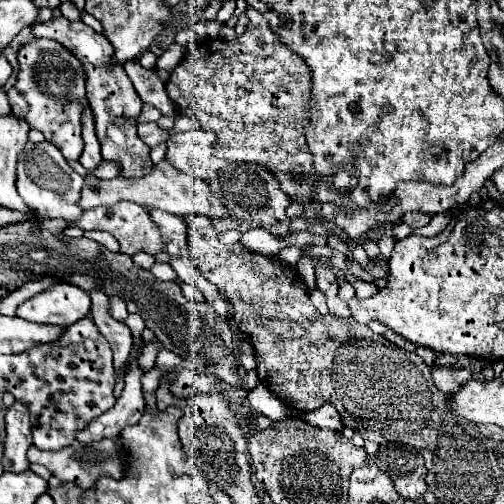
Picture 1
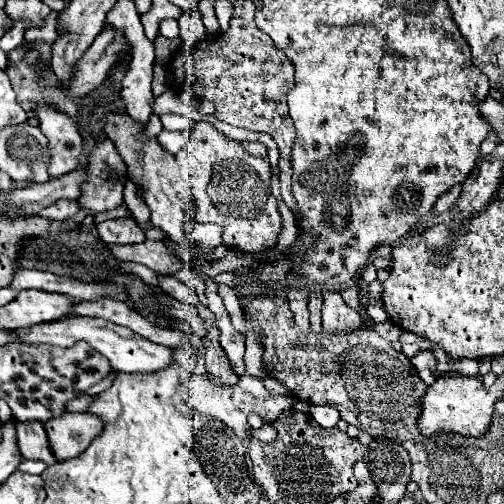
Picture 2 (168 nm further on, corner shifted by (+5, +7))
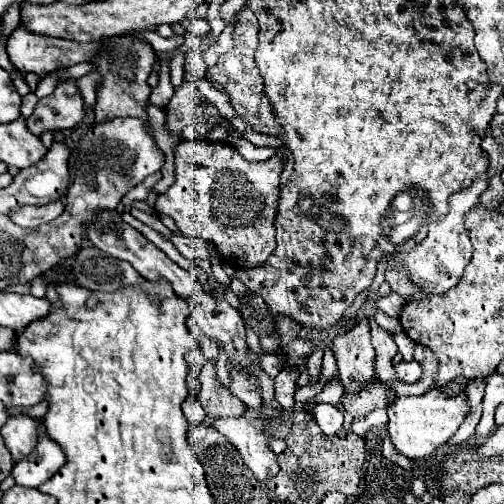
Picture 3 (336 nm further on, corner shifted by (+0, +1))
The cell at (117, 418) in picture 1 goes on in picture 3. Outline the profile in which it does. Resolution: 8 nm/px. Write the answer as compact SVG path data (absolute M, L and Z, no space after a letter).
M43 432L39 434L39 444L35 450L25 458L25 462L17 462L13 466L13 478L17 486L27 486L27 488L37 488L43 482L47 482L59 466L63 466L65 458L59 446L51 442Z

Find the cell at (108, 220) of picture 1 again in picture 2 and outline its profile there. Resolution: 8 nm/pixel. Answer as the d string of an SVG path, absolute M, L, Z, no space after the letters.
M58 200L50 208L46 208L46 212L42 212L42 216L48 220L60 220L62 222L62 220L74 218L80 212L82 212L82 206L76 200Z

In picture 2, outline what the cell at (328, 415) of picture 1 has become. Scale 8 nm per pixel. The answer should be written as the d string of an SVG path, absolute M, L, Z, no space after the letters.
M324 404L324 406L310 406L310 414L322 428L334 428L338 424L338 420L340 420L338 410L334 406L328 406L328 404Z

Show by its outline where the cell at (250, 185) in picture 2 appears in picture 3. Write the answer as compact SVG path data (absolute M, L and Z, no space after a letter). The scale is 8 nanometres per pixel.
M183 140L175 150L175 182L173 186L157 196L155 210L171 216L175 226L185 236L197 236L207 242L213 242L219 256L237 270L255 268L267 260L271 254L271 244L275 248L275 200L279 196L281 186L281 172L285 160L281 156L273 156L265 162L247 162L233 146L225 142L211 142L211 140Z

